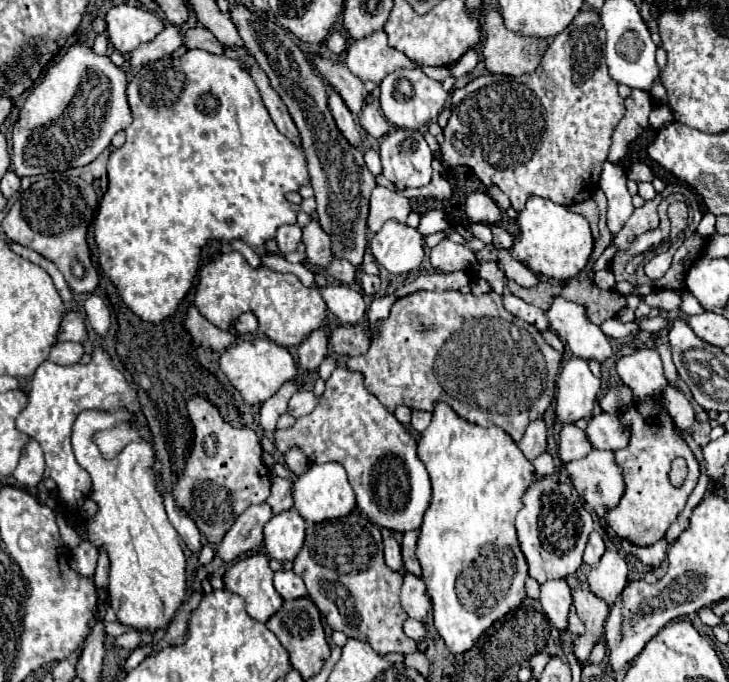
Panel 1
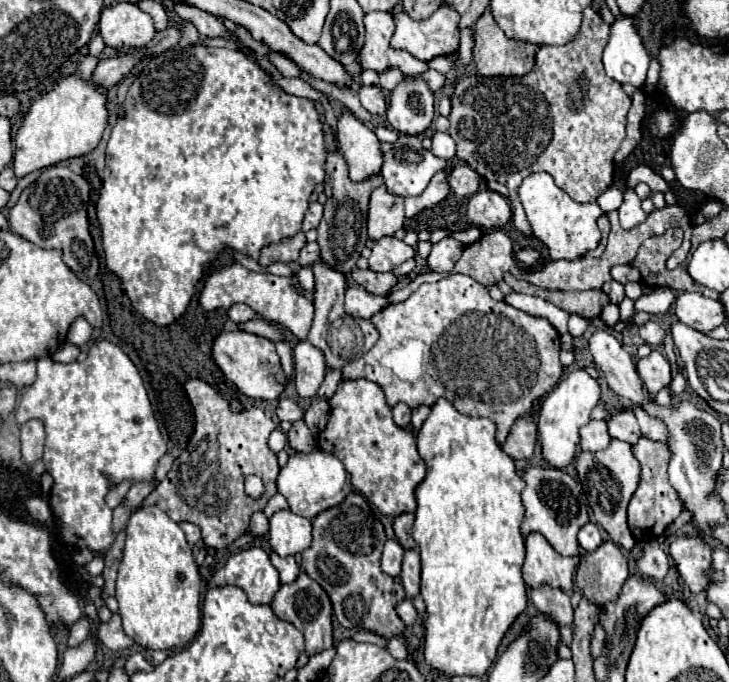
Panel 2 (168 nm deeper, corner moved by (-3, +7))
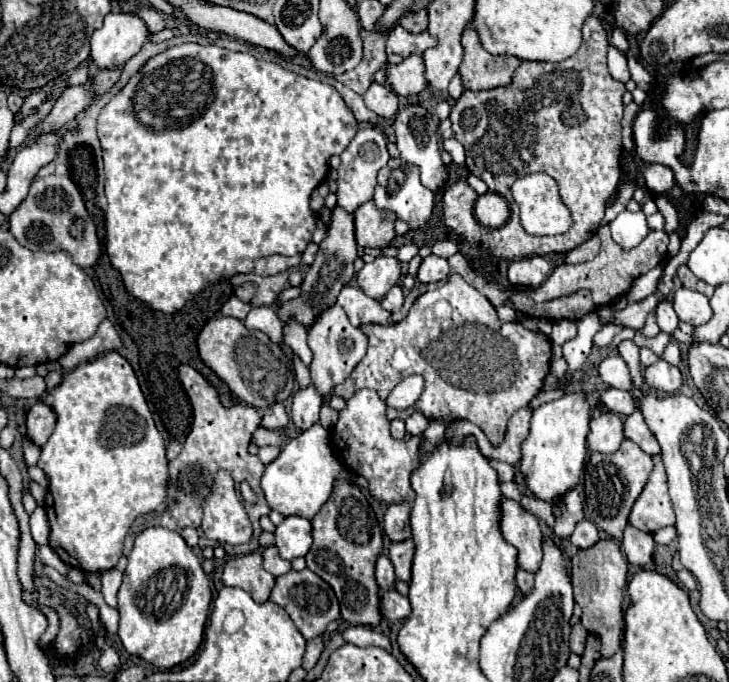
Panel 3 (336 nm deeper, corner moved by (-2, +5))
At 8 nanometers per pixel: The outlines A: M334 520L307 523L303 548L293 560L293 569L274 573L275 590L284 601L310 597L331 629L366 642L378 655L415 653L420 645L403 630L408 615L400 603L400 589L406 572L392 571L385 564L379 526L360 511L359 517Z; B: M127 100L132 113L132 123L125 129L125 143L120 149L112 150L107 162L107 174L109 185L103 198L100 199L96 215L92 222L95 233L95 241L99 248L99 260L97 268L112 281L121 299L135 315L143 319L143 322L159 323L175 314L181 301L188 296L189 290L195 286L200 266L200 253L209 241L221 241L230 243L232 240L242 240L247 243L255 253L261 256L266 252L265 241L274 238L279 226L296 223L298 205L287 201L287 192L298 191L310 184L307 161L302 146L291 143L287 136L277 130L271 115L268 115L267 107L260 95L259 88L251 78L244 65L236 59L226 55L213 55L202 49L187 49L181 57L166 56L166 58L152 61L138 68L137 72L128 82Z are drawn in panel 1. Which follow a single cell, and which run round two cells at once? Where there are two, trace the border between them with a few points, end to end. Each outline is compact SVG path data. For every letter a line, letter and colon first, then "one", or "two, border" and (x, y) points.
A: two, border (291, 570), (304, 582), (308, 596)
B: one

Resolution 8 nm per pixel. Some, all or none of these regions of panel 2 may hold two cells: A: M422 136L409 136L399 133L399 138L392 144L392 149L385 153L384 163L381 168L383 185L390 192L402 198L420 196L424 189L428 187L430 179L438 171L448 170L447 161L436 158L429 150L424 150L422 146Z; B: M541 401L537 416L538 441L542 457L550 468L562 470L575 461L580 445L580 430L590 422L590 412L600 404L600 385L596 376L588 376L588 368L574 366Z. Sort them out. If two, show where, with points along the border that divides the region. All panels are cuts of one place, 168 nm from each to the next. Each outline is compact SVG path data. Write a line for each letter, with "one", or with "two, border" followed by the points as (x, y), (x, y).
A: one
B: one

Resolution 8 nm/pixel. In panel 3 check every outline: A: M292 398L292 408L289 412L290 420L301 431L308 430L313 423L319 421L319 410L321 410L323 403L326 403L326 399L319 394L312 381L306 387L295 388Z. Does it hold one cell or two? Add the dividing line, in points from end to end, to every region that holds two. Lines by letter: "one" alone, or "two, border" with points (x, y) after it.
A: one

